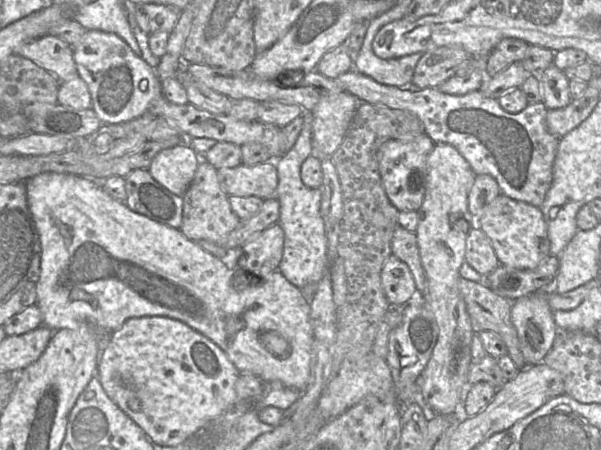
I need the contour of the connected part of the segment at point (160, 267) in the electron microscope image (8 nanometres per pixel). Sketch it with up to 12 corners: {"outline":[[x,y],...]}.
{"outline":[[25,181],[52,331],[179,320],[303,391],[310,304],[101,181]]}

